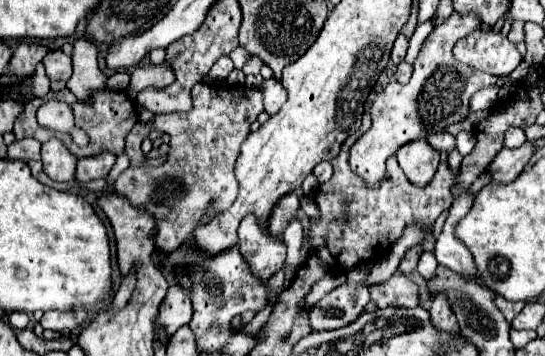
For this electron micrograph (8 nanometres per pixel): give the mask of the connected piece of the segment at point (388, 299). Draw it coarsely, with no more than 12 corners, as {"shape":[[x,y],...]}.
{"shape":[[391,276],[369,294],[379,308],[415,308],[419,288]]}

